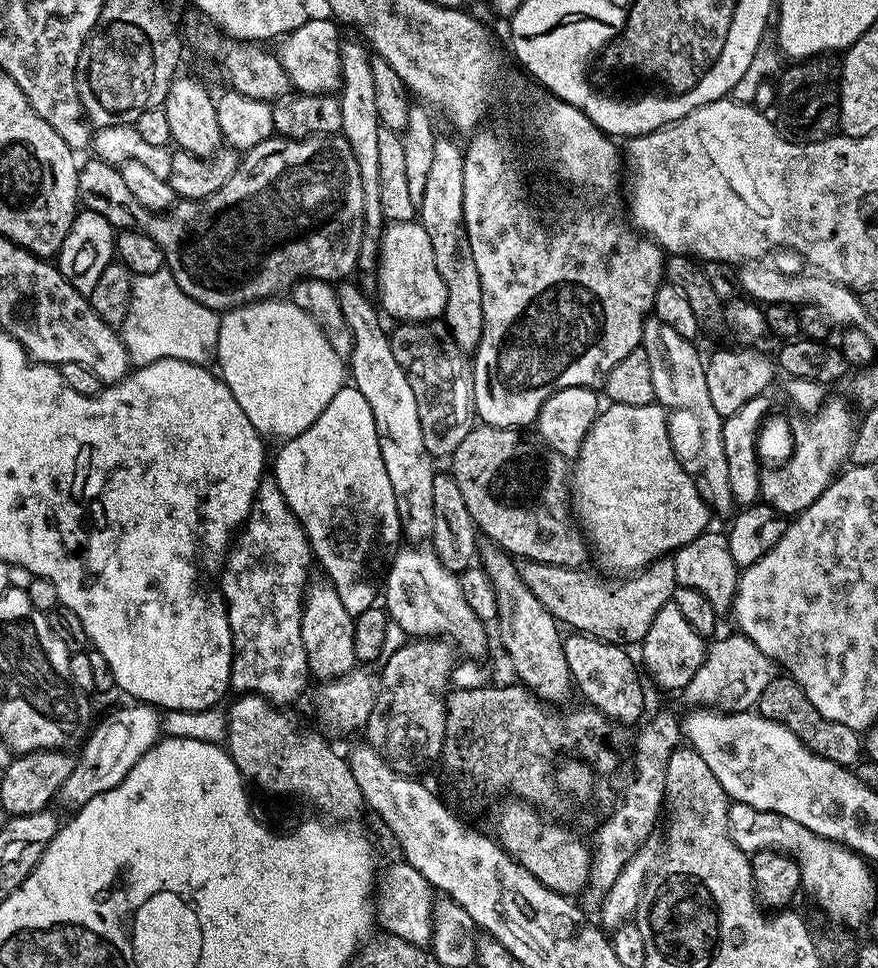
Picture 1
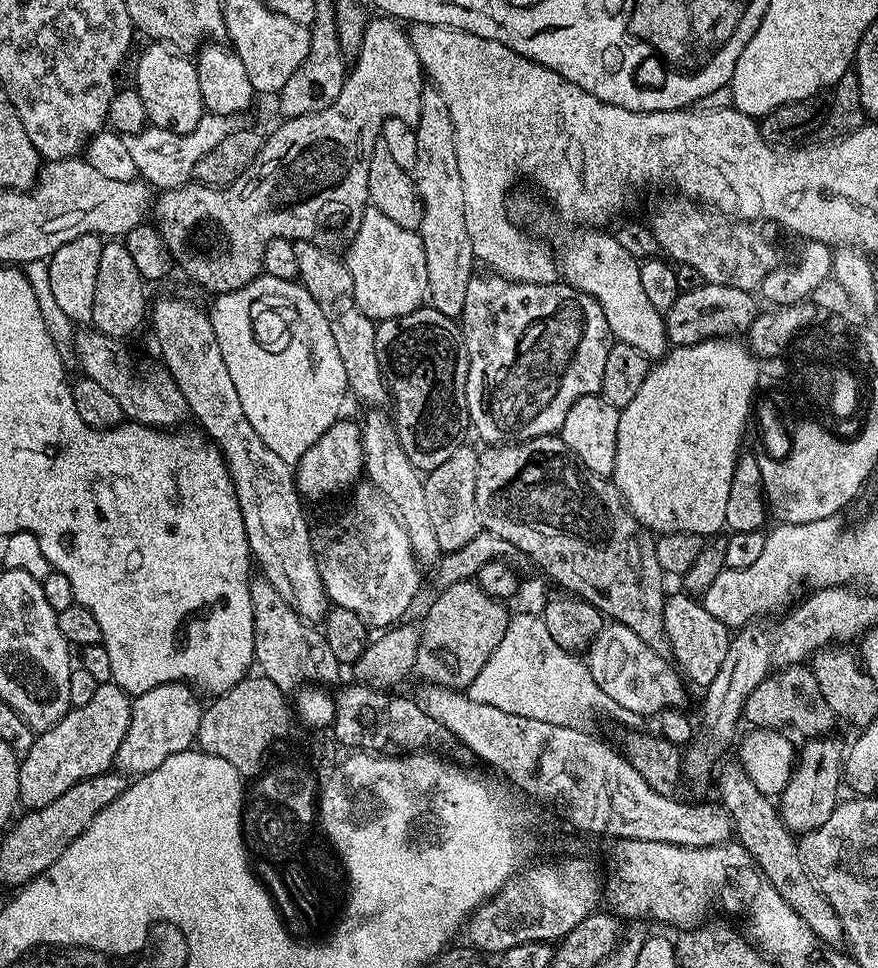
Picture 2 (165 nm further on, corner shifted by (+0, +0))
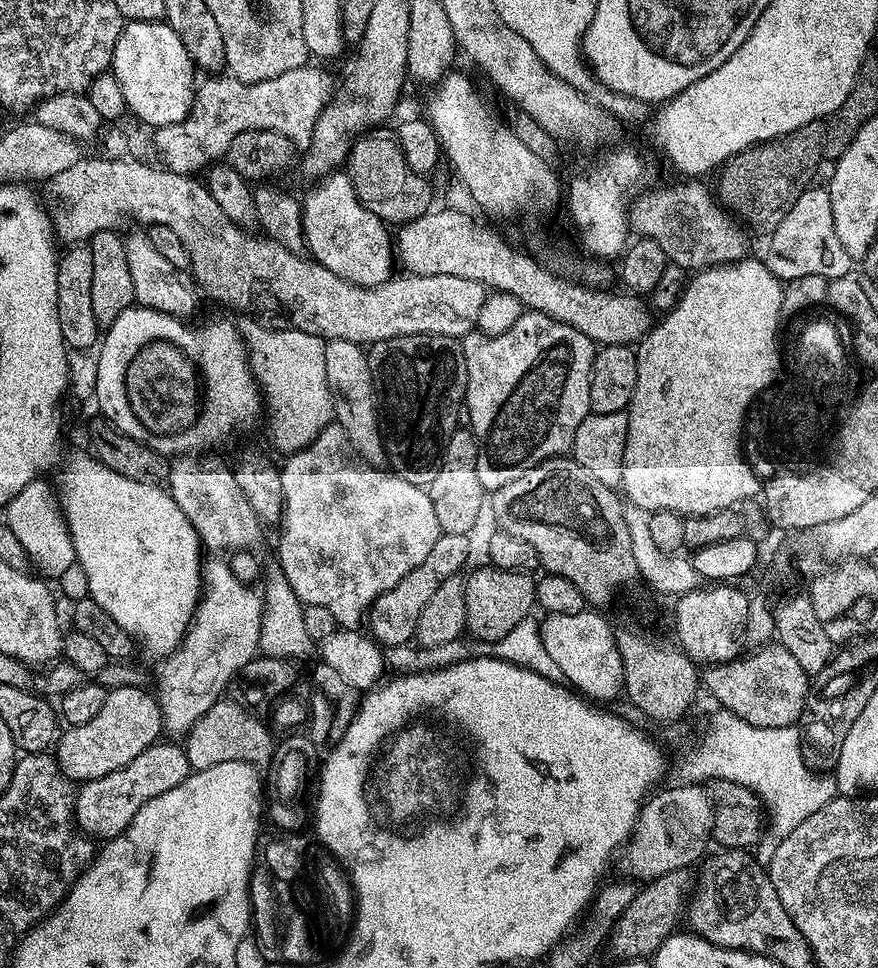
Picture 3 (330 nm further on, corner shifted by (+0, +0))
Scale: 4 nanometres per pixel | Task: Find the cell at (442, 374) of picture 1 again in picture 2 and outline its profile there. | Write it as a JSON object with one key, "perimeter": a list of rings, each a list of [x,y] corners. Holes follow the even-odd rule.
{"perimeter":[[[421,306],[410,314],[402,314],[393,320],[382,320],[376,324],[374,354],[378,354],[378,366],[388,387],[392,401],[390,408],[396,411],[394,431],[400,448],[410,462],[421,473],[433,472],[454,450],[461,447],[464,427],[469,427],[466,382],[468,381],[468,351],[464,345],[461,325],[453,317]]]}

